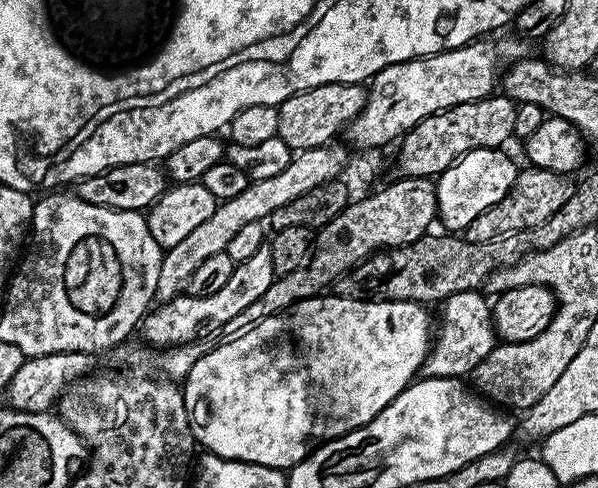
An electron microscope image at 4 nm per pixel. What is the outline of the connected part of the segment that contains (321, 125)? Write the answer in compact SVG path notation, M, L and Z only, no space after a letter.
M331 83L318 85L314 89L306 89L302 93L294 93L286 97L276 108L278 113L278 137L286 141L293 153L327 147L337 138L336 134L343 132L348 124L362 113L366 105L367 90L358 83Z

